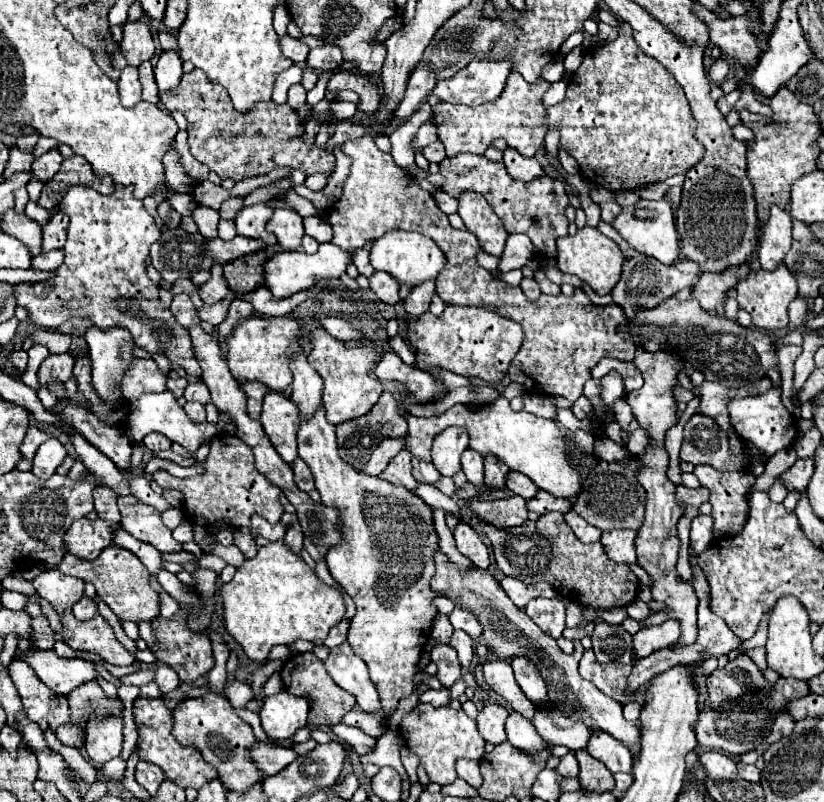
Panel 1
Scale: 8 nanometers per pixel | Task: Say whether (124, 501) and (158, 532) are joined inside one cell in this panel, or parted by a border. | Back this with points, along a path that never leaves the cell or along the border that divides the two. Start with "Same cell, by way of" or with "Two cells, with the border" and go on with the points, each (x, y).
Same cell, by way of (133, 524)

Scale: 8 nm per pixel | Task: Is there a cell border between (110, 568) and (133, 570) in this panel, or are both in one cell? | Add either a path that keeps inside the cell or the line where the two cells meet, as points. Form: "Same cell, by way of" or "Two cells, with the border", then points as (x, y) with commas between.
Same cell, by way of (120, 575)

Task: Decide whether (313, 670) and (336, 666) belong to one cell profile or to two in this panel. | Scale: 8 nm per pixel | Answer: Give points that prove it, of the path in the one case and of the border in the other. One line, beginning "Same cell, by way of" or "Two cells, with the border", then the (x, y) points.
Two cells, with the border (323, 661), (329, 676), (343, 690), (351, 692), (355, 696), (357, 708)

